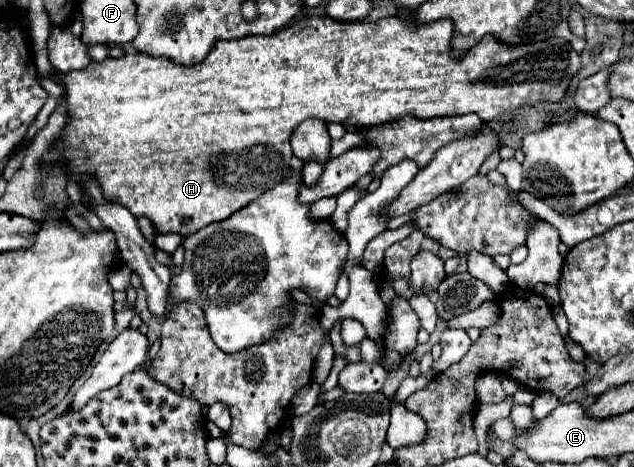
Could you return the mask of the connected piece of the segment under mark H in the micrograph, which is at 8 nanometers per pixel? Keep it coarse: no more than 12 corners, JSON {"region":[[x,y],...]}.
{"region":[[301,18],[65,88],[61,164],[189,236],[281,184],[307,118],[561,102],[567,40]]}

